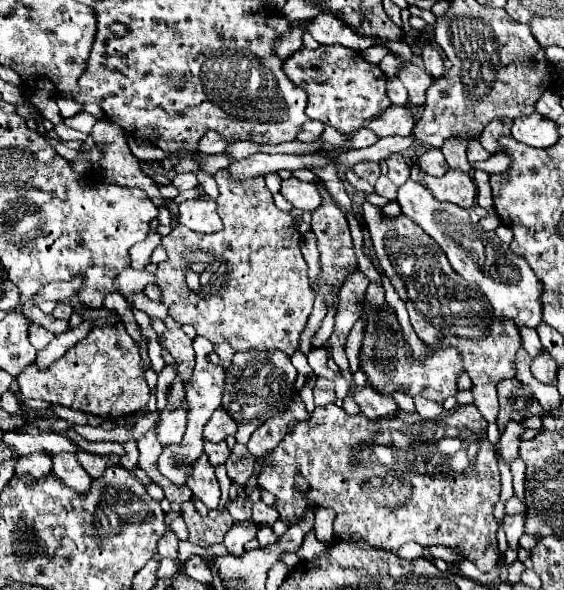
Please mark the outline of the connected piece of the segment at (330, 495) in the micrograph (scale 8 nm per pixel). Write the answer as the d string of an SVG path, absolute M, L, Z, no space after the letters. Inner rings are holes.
M323 405L323 407L315 407L315 411L311 413L311 417L307 421L301 421L293 433L289 433L285 437L285 441L281 441L281 445L269 453L269 457L265 457L265 467L263 467L263 473L259 475L259 485L273 493L277 497L277 511L281 513L281 519L287 523L287 525L293 525L295 519L303 517L307 507L313 505L313 507L331 507L335 513L337 513L337 519L334 520L334 533L337 539L365 539L371 547L375 549L383 549L383 551L391 551L391 553L397 553L397 549L409 541L413 543L419 543L423 547L429 547L429 545L447 545L447 547L453 547L455 551L459 551L465 559L469 559L471 563L475 563L479 567L479 571L487 573L491 569L495 569L501 553L499 553L499 547L497 547L497 539L495 539L495 531L497 531L497 521L493 517L493 507L495 503L499 501L499 493L501 493L501 479L499 479L499 469L497 469L497 457L495 457L495 447L489 443L487 439L487 421L481 417L479 409L475 405L459 405L459 425L457 427L451 427L449 425L449 417L453 415L455 411L449 411L449 413L443 413L439 419L421 419L417 413L405 413L405 411L399 411L399 417L393 419L393 421L387 421L387 419L379 419L379 421L371 421L363 415L347 415L341 407L337 405ZM447 431L453 431L453 433L469 433L469 453L467 449L463 449L463 457L455 459L455 457L443 457L439 455L437 451L437 445L441 439L447 437ZM297 473L303 473L303 477L309 481L311 489L307 493L299 493L293 485L293 479Z

